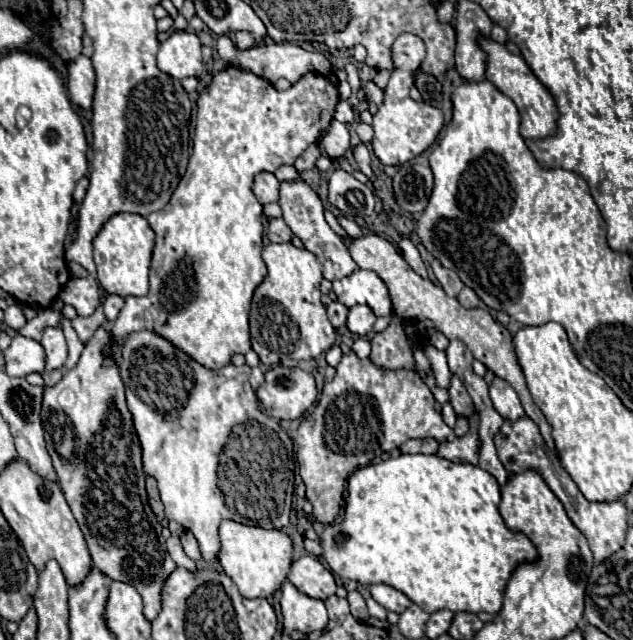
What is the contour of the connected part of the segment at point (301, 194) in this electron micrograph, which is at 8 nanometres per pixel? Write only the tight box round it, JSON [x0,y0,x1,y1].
[280,180,358,280]

